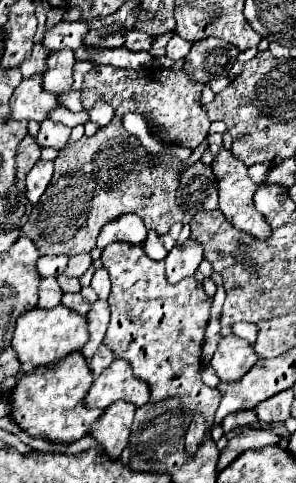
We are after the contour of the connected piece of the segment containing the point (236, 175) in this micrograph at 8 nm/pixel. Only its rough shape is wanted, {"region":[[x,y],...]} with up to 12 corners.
{"region":[[228,150],[212,162],[220,210],[234,228],[266,240],[258,188]]}

